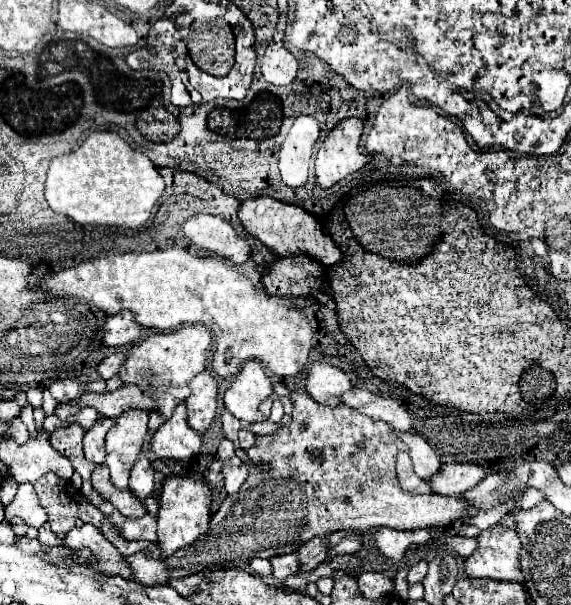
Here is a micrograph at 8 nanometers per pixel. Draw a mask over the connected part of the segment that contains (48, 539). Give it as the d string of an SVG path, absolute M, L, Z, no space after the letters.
M43 524L41 528L39 528L39 538L37 538L41 544L47 544L47 546L57 546L57 544L61 544L61 540L51 532L51 528L49 528L49 524Z

